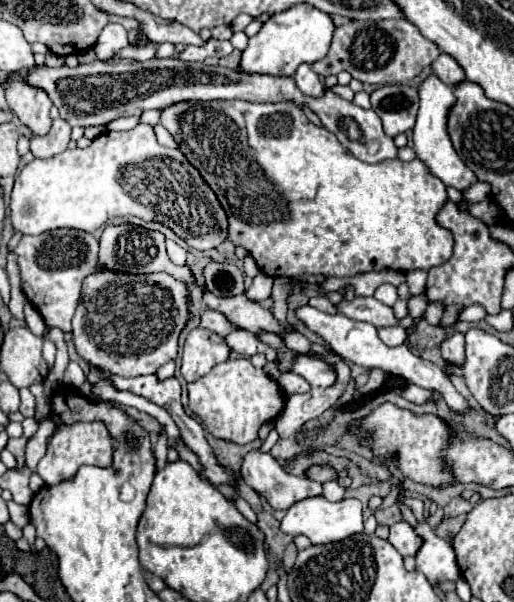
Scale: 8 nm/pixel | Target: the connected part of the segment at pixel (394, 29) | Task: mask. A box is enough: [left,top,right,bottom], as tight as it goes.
[312,20,442,84]

